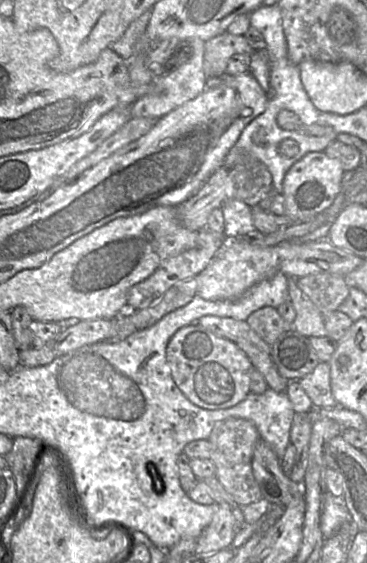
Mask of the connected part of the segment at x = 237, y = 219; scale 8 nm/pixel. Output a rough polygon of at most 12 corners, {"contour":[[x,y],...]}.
{"contour":[[231,199],[221,207],[226,240],[255,230],[251,207]]}

